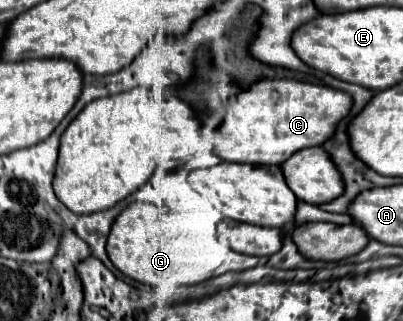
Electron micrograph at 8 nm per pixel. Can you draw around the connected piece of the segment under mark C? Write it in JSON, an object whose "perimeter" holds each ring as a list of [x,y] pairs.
{"perimeter":[[[261,79],[249,90],[229,98],[223,124],[215,130],[217,156],[241,164],[283,164],[297,150],[321,146],[331,138],[339,120],[351,110],[349,94],[293,79]]]}

